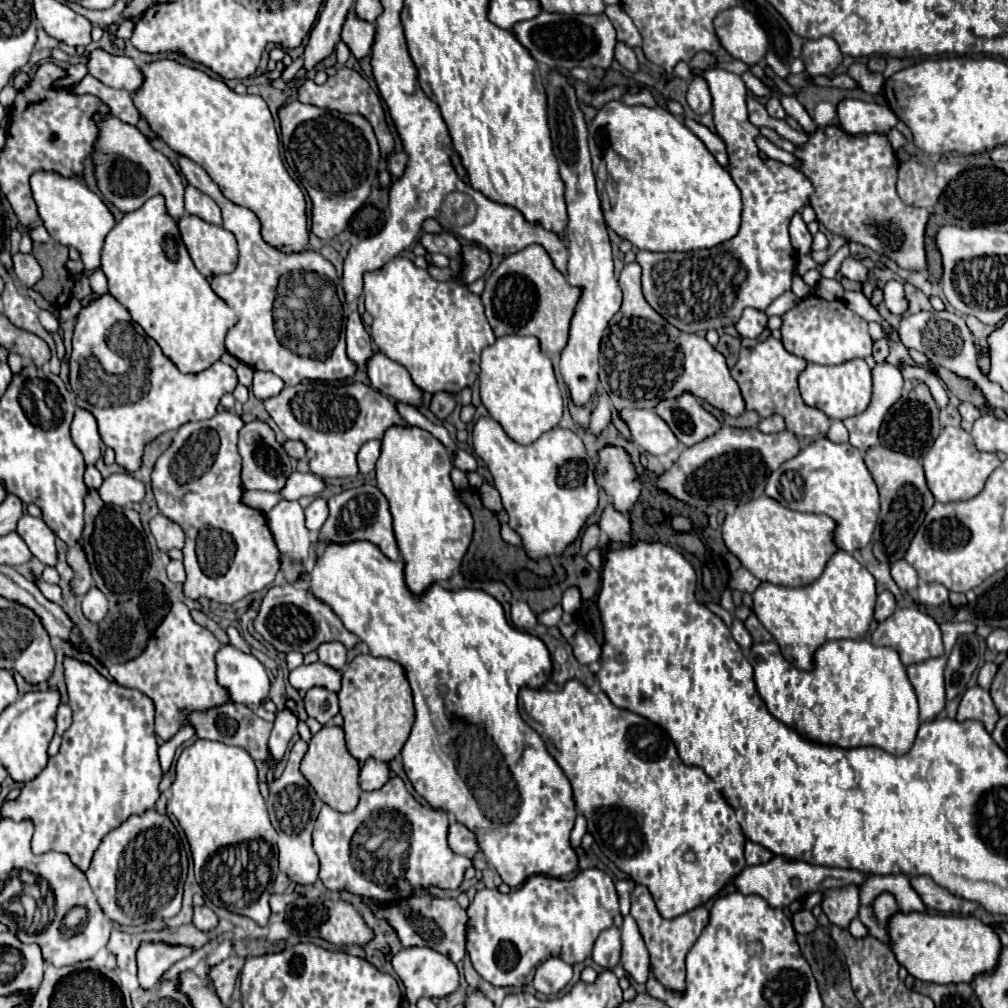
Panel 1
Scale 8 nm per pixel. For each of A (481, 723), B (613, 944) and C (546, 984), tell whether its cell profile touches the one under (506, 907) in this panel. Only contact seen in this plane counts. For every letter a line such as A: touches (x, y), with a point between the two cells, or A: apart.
A: touches (547, 876)
B: touches (597, 937)
C: touches (546, 960)

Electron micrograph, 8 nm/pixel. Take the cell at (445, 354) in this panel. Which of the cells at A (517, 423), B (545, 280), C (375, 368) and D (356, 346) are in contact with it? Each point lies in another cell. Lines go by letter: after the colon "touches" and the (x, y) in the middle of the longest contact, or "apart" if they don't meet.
A: touches (480, 358)
B: touches (486, 317)
C: touches (403, 368)
D: touches (370, 335)

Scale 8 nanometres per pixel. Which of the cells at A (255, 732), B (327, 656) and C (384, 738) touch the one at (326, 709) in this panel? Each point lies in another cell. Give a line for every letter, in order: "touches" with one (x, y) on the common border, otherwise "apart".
A: apart
B: apart
C: touches (338, 702)

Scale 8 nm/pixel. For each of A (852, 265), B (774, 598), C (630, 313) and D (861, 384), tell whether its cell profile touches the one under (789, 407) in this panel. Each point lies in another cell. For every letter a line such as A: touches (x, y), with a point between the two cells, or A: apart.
A: apart
B: apart
C: touches (739, 388)
D: touches (803, 399)

